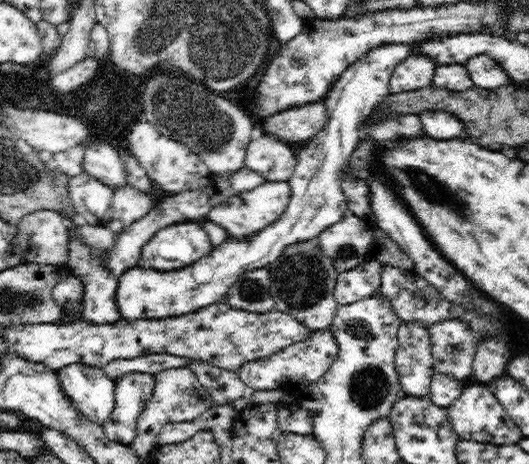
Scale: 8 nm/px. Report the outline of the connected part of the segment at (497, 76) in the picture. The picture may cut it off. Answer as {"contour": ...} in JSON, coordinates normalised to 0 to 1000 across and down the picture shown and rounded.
{"contour":[[[896,119],[879,136],[896,185],[909,192],[938,192],[964,183],[966,175],[953,147],[921,119]]]}

